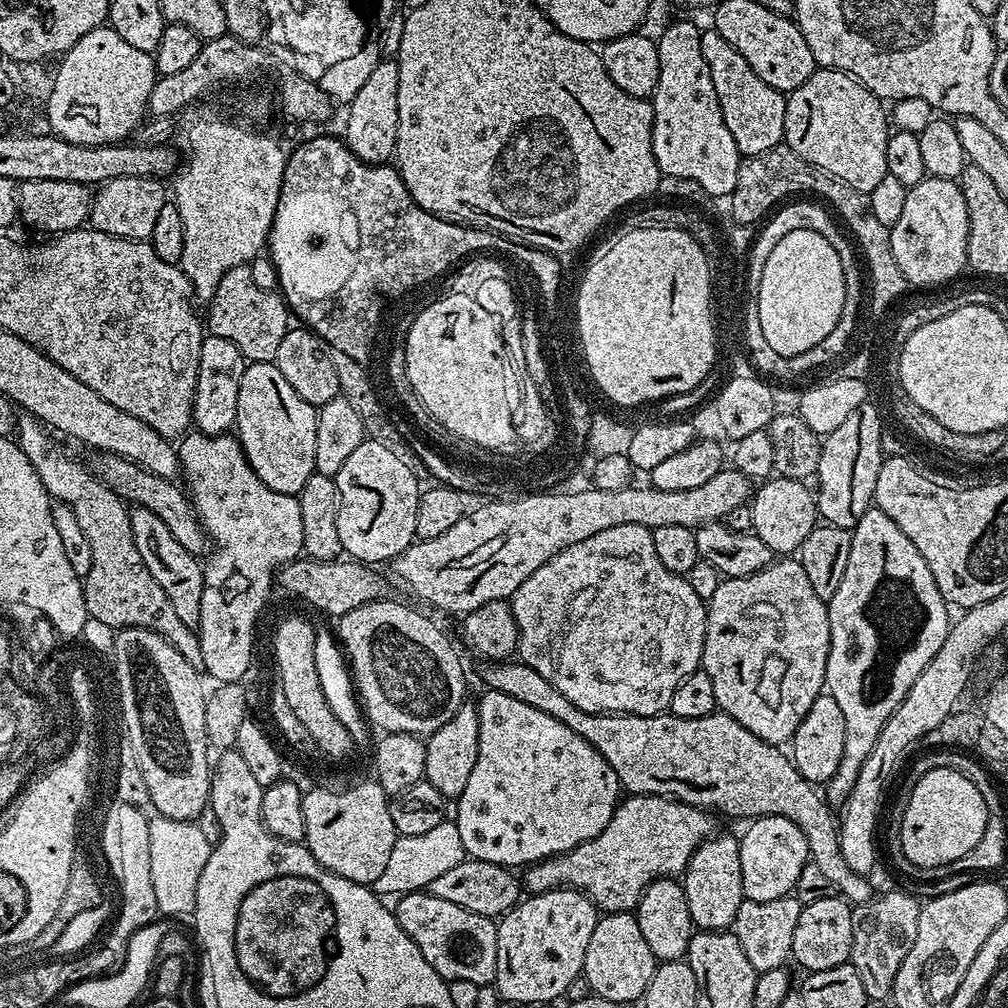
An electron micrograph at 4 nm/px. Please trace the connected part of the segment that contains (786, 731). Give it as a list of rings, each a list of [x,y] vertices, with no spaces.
[[[776,558],[758,574],[721,579],[718,590],[706,602],[708,625],[702,670],[714,686],[716,707],[742,722],[750,734],[768,744],[784,746],[798,730],[814,698],[825,691],[824,675],[830,650],[830,618],[825,600],[814,594],[799,559]]]

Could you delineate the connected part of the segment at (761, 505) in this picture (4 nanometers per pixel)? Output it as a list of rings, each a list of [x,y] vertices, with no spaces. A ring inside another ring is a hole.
[[[779,475],[765,479],[755,489],[750,505],[753,514],[751,531],[762,538],[762,542],[766,542],[766,546],[770,546],[774,554],[795,553],[802,542],[806,542],[806,534],[810,534],[810,530],[818,524],[813,489],[802,480],[791,480]]]

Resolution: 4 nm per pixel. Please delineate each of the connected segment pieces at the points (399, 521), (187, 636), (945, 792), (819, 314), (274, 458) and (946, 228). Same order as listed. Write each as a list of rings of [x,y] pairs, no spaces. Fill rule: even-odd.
[[[365,438],[346,458],[335,476],[340,495],[338,538],[341,549],[351,559],[369,566],[391,562],[416,540],[416,515],[422,485],[416,475],[386,446]]]
[[[24,418],[18,424],[18,443],[21,450],[30,458],[30,466],[42,478],[42,486],[46,486],[48,495],[53,501],[70,506],[74,510],[74,518],[78,518],[78,526],[82,526],[82,534],[86,534],[86,542],[90,542],[90,574],[82,577],[84,601],[89,617],[111,630],[121,628],[149,628],[162,634],[190,662],[190,666],[203,669],[202,646],[193,629],[177,617],[170,599],[158,586],[153,575],[142,562],[142,554],[138,554],[138,546],[134,546],[134,534],[130,530],[130,508],[120,499],[118,493],[110,490],[92,473],[91,467],[80,460],[75,460],[49,429],[35,418]]]
[[[935,768],[915,777],[916,785],[904,804],[898,842],[916,868],[933,868],[958,862],[962,854],[970,854],[978,846],[978,838],[986,830],[988,811],[984,796],[978,794],[970,778],[962,778],[953,768]]]
[[[796,230],[789,234],[788,240],[775,248],[770,258],[766,258],[762,278],[758,281],[758,314],[762,322],[762,331],[766,334],[770,346],[784,358],[808,352],[835,328],[844,309],[844,275],[842,262],[825,236],[814,230]]]
[[[252,362],[245,367],[242,382],[238,386],[238,410],[234,432],[239,439],[245,458],[248,459],[249,466],[270,490],[296,496],[302,490],[302,486],[306,486],[306,478],[310,478],[316,471],[314,441],[318,439],[317,411],[317,405],[298,398],[294,386],[286,382],[282,370],[278,370],[275,363]]]
[[[925,175],[922,182],[918,182],[913,188],[908,189],[906,207],[902,209],[902,215],[899,216],[898,222],[894,222],[890,231],[894,258],[909,285],[944,284],[947,280],[954,279],[960,271],[965,271],[968,262],[966,254],[968,211],[966,210],[966,198],[957,181]]]

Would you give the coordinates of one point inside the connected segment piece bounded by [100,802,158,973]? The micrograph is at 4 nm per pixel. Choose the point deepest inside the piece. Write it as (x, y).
(125, 839)

